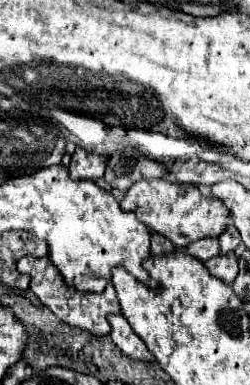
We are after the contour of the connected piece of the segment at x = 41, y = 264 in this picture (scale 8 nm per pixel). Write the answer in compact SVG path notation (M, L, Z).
M23 256L19 262L17 262L17 270L19 272L27 272L31 276L31 292L41 300L41 304L45 304L55 316L59 316L63 322L71 324L71 326L77 326L81 330L87 330L95 336L105 336L109 334L109 322L107 322L107 314L119 314L121 308L119 308L119 300L117 300L117 294L115 294L115 288L113 284L107 284L105 290L101 294L95 294L95 292L79 292L75 290L73 286L69 286L59 270L55 268L55 264L45 256L45 258L33 258L33 256Z

